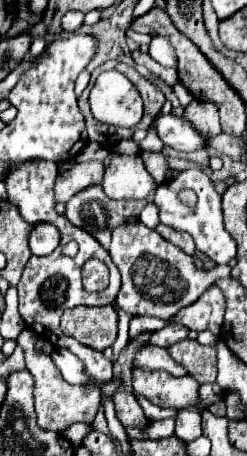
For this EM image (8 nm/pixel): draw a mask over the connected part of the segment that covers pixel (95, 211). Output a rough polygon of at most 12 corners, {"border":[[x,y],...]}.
{"border":[[95,185],[65,217],[109,249],[113,229],[139,221],[145,201],[113,201]]}

